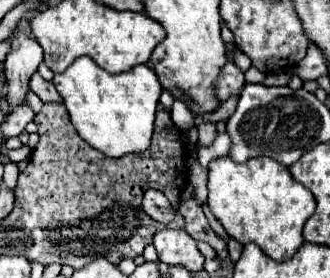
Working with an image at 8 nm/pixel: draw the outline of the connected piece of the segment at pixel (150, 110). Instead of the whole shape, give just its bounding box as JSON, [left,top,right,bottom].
[53,57,161,157]

